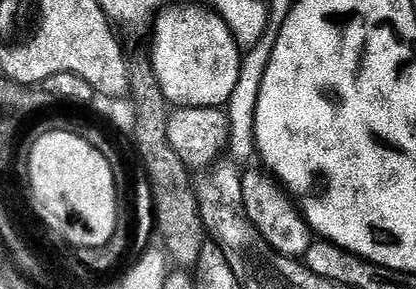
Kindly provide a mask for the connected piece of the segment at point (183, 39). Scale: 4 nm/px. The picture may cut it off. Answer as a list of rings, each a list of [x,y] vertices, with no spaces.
[[[162,18],[153,26],[155,48],[150,57],[163,97],[176,107],[226,107],[243,74],[241,47],[235,35],[219,20],[200,30],[186,30],[181,19]]]

